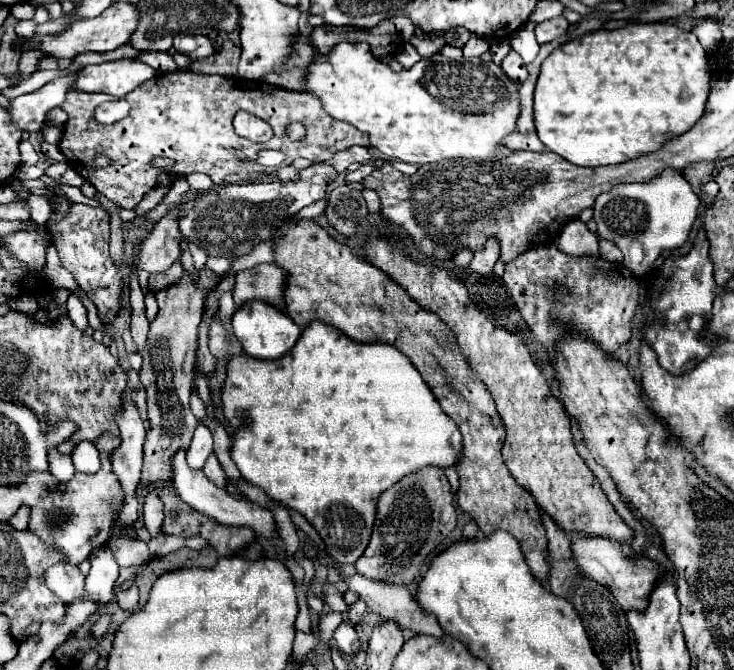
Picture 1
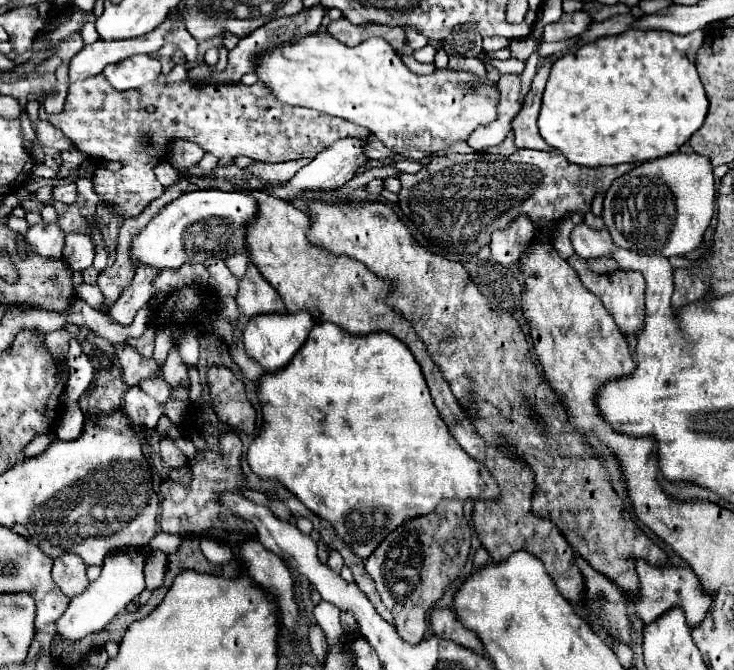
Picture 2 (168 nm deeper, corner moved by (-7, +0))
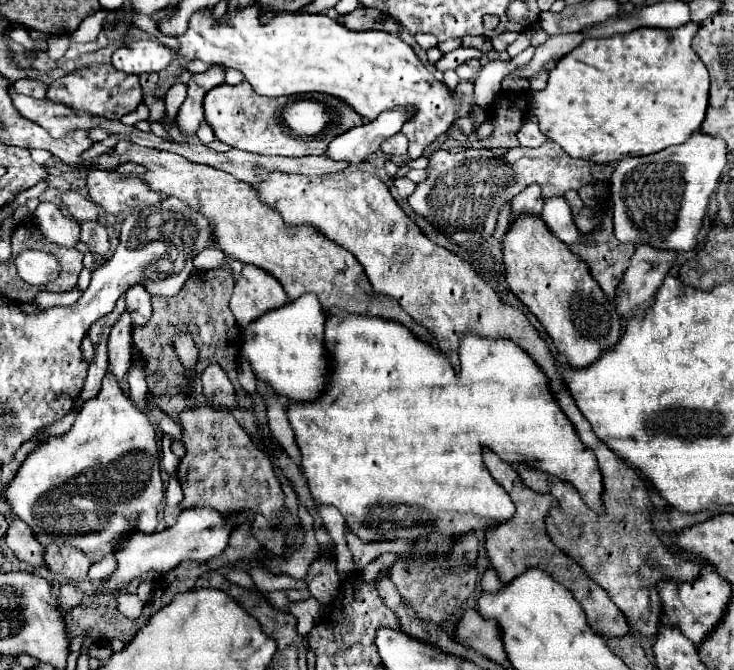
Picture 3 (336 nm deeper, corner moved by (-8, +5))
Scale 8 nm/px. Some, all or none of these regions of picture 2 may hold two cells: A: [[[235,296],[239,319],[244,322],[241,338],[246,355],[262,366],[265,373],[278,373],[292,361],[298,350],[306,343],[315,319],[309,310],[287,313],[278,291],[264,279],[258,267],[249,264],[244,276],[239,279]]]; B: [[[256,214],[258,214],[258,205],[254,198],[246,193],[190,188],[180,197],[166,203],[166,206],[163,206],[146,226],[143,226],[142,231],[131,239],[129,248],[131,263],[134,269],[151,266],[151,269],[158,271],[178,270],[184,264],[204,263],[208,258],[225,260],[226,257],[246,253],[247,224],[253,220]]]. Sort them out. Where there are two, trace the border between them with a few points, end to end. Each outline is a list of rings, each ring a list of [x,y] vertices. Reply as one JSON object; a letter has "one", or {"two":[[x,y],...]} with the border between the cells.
{"A":{"two":[[286,313],[258,314],[244,322]]},"B":"one"}

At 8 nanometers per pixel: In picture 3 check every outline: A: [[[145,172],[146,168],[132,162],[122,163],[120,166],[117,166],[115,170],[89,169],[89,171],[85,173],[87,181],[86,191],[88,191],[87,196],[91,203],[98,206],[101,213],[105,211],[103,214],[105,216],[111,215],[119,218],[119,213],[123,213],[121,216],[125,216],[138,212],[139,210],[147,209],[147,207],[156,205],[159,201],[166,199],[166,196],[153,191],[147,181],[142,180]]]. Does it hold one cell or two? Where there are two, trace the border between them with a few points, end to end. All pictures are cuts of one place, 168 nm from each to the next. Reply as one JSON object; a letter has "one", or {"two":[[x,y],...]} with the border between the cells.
{"A":"one"}

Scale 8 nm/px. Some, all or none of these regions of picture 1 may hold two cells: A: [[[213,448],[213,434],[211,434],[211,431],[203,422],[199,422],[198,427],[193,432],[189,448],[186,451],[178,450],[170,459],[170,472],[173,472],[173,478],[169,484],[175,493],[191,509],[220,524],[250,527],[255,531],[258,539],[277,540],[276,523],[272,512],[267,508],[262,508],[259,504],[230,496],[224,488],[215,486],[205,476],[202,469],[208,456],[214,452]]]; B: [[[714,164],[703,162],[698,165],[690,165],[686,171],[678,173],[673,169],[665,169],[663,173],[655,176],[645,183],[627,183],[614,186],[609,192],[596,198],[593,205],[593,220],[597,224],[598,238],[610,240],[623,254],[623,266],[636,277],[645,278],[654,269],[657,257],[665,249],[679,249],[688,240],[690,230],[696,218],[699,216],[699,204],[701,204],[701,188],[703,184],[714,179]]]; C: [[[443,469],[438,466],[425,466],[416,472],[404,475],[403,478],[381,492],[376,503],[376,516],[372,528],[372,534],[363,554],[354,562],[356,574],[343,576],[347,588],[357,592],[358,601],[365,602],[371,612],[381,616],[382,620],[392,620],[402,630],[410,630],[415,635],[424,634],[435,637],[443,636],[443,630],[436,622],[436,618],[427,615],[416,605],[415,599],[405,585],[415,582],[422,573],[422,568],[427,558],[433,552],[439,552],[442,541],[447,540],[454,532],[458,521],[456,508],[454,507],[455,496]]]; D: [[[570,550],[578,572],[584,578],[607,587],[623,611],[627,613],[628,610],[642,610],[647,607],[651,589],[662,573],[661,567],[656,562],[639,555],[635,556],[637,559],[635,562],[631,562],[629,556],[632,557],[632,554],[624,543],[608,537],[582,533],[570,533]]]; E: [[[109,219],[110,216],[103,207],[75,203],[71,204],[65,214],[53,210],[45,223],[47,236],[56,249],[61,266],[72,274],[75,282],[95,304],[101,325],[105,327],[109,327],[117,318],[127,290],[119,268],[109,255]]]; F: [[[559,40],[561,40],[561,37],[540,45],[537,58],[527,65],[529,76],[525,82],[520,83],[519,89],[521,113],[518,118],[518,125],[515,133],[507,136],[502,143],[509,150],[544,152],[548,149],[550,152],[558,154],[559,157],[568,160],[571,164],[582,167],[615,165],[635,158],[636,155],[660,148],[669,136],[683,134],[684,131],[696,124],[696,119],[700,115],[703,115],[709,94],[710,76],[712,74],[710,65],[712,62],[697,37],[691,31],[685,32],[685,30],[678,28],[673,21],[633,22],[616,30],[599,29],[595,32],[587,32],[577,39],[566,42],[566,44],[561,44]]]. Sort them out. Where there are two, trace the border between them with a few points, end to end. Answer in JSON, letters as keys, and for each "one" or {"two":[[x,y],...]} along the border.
{"A":{"two":[[186,451],[184,454],[186,461],[192,467],[201,470]]},"B":{"two":[[682,172],[692,191],[698,197]]},"C":{"two":[[357,573],[381,579],[404,585]]},"D":"one","E":"one","F":{"two":[[563,45],[557,47],[540,64],[533,91],[534,128],[538,139],[546,148]]}}

